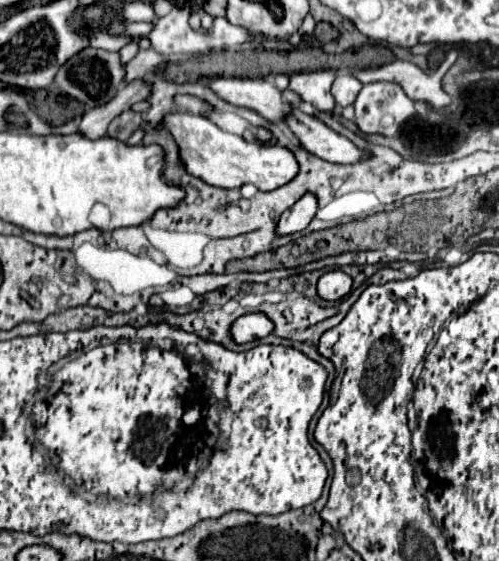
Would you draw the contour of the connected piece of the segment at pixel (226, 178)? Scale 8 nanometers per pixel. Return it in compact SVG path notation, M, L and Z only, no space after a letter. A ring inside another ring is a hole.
M173 112L167 114L161 122L161 128L167 128L181 150L181 160L189 174L201 178L209 186L219 188L241 188L243 184L251 182L259 190L269 192L297 176L299 164L295 156L283 146L267 146L259 142L245 142L241 136L229 134L213 124L205 116L193 116L187 112Z

